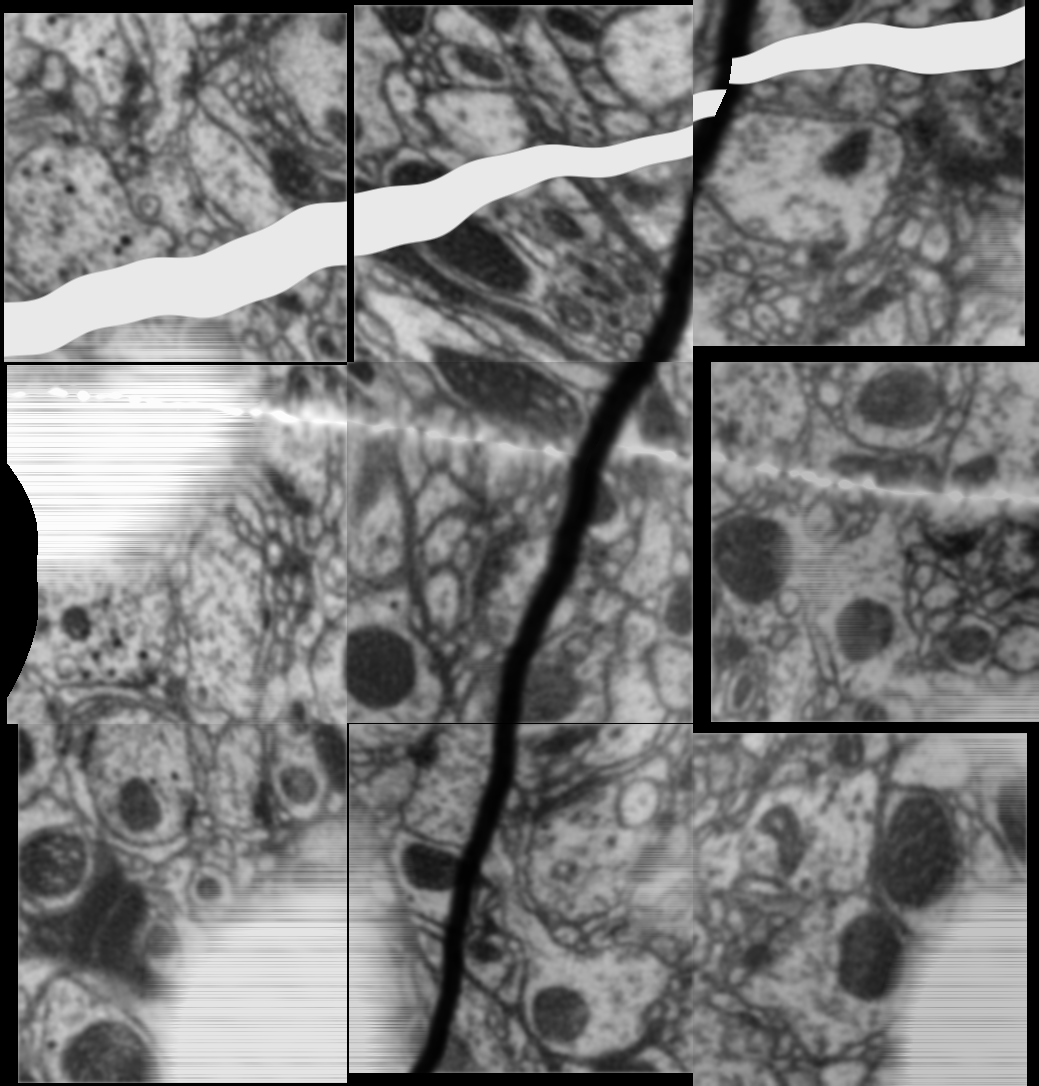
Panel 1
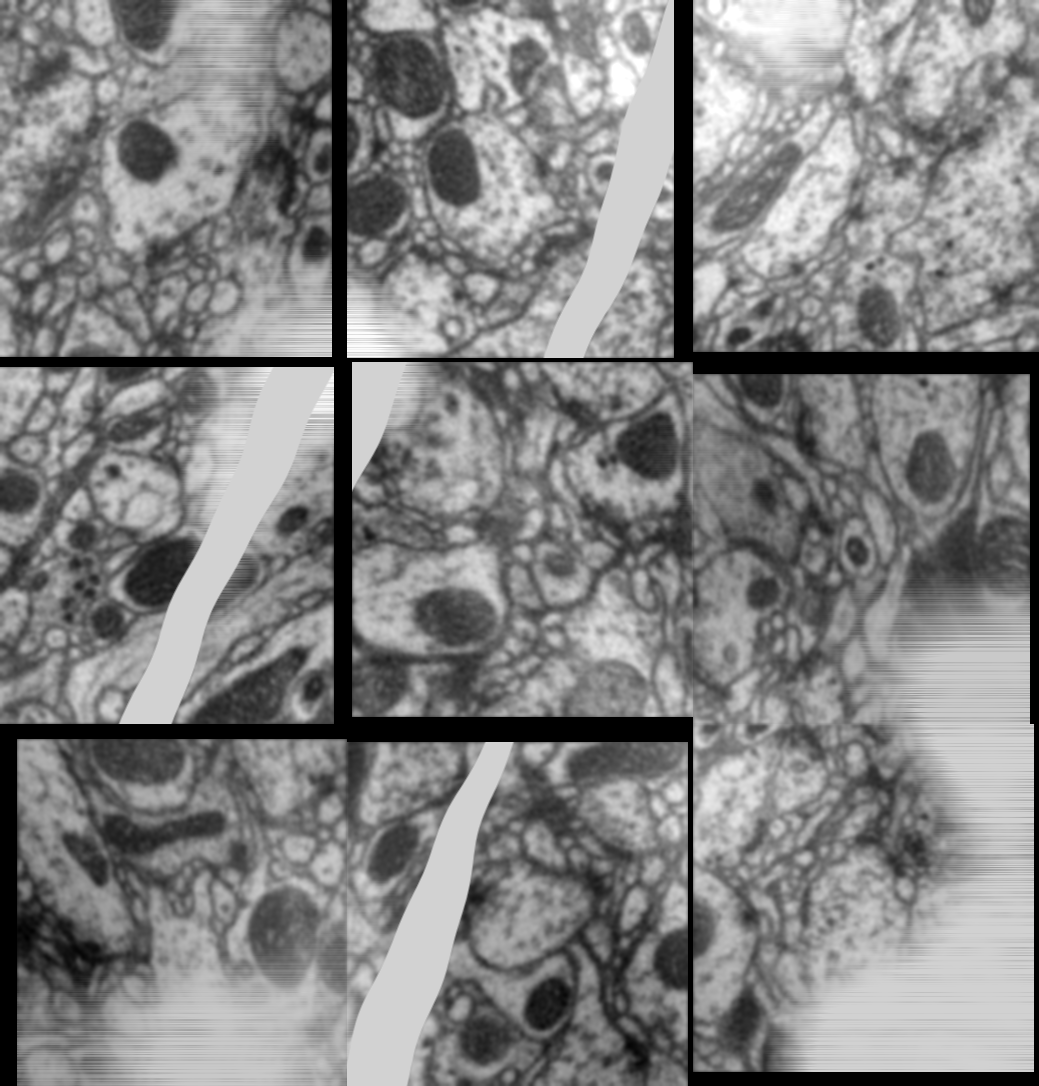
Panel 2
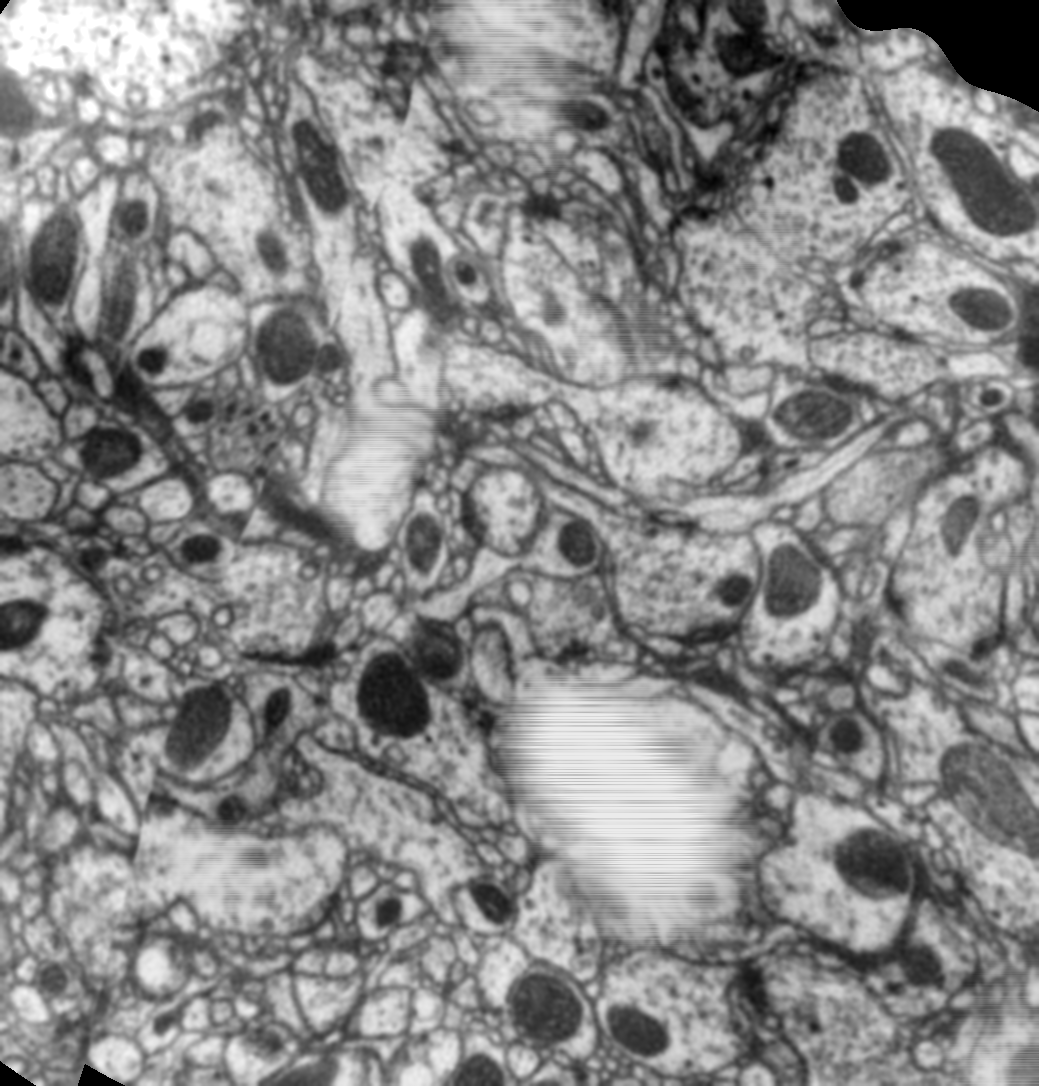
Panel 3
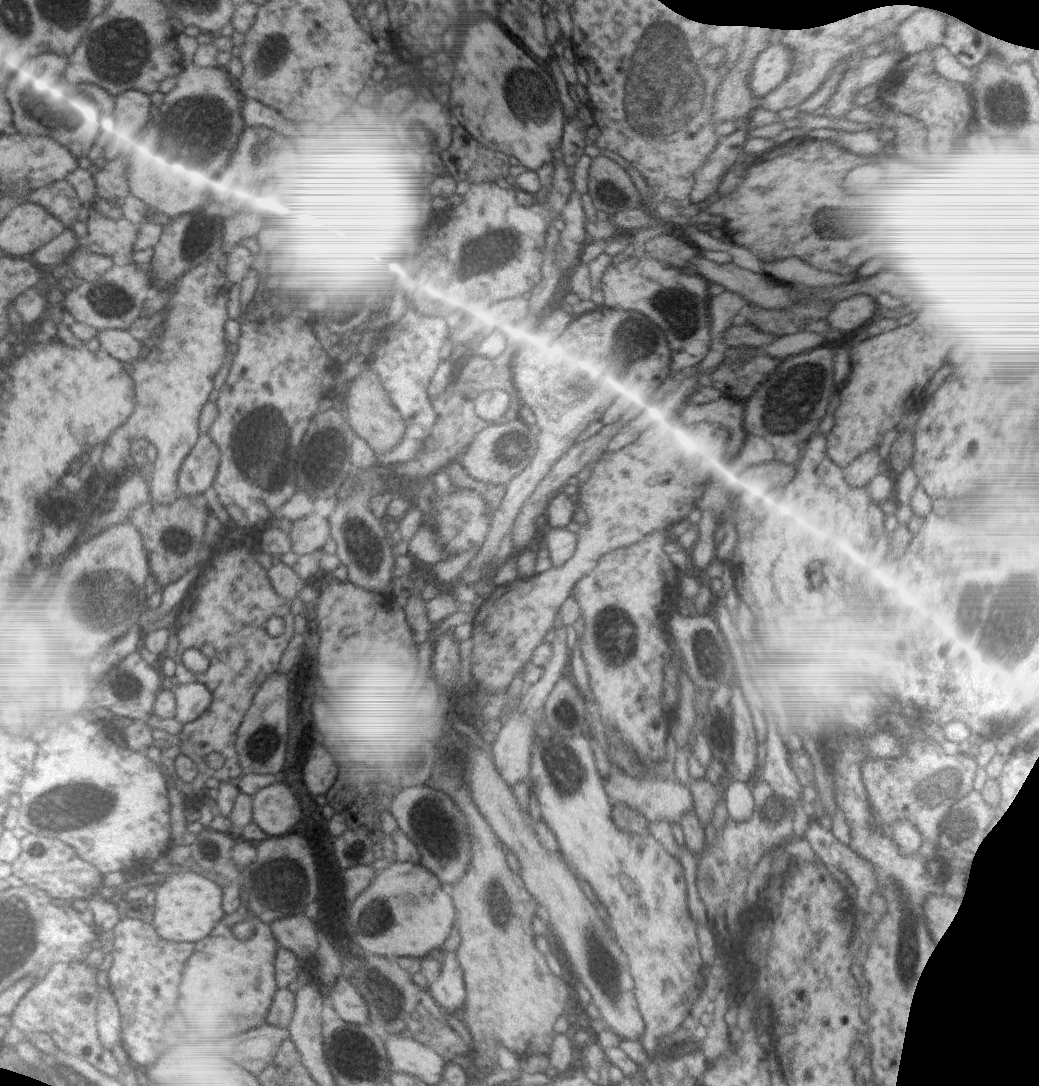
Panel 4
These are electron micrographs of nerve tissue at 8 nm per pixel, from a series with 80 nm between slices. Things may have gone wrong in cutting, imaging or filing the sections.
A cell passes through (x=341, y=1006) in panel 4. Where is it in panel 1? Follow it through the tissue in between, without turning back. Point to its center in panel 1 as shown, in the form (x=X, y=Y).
(x=454, y=24)

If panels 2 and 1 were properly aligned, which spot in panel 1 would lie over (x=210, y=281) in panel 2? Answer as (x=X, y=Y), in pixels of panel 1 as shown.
(x=752, y=301)

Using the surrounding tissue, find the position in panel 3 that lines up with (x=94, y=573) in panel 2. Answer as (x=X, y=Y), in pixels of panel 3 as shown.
(x=250, y=401)

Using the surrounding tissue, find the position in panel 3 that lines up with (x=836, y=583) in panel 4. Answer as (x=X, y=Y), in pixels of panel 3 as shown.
(x=759, y=254)

